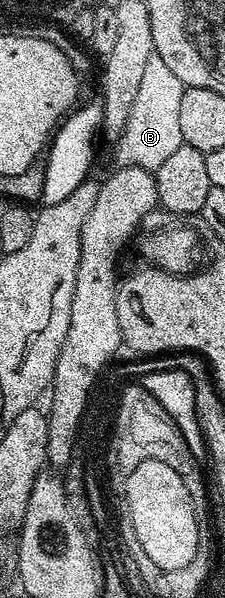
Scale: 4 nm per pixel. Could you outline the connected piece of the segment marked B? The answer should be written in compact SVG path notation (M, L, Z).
M153 54L144 67L132 112L128 112L128 124L116 142L118 147L114 154L121 165L139 166L153 172L164 164L164 160L168 160L168 156L172 156L172 152L176 152L176 148L183 146L180 136L180 96L183 89L182 82L172 76L168 64L164 64L158 54Z

